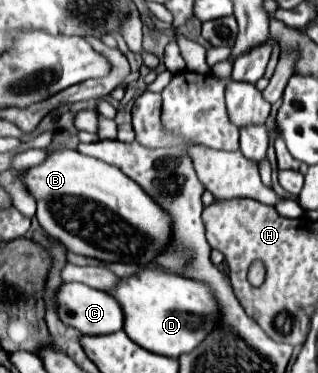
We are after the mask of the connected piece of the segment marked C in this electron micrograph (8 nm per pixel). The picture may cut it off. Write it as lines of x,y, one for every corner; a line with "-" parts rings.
64,283
56,291
56,307
58,307
58,317
64,321
64,325
78,329
82,335
106,335
120,331
124,325
124,313
120,305
108,295
98,289
86,287
82,283

